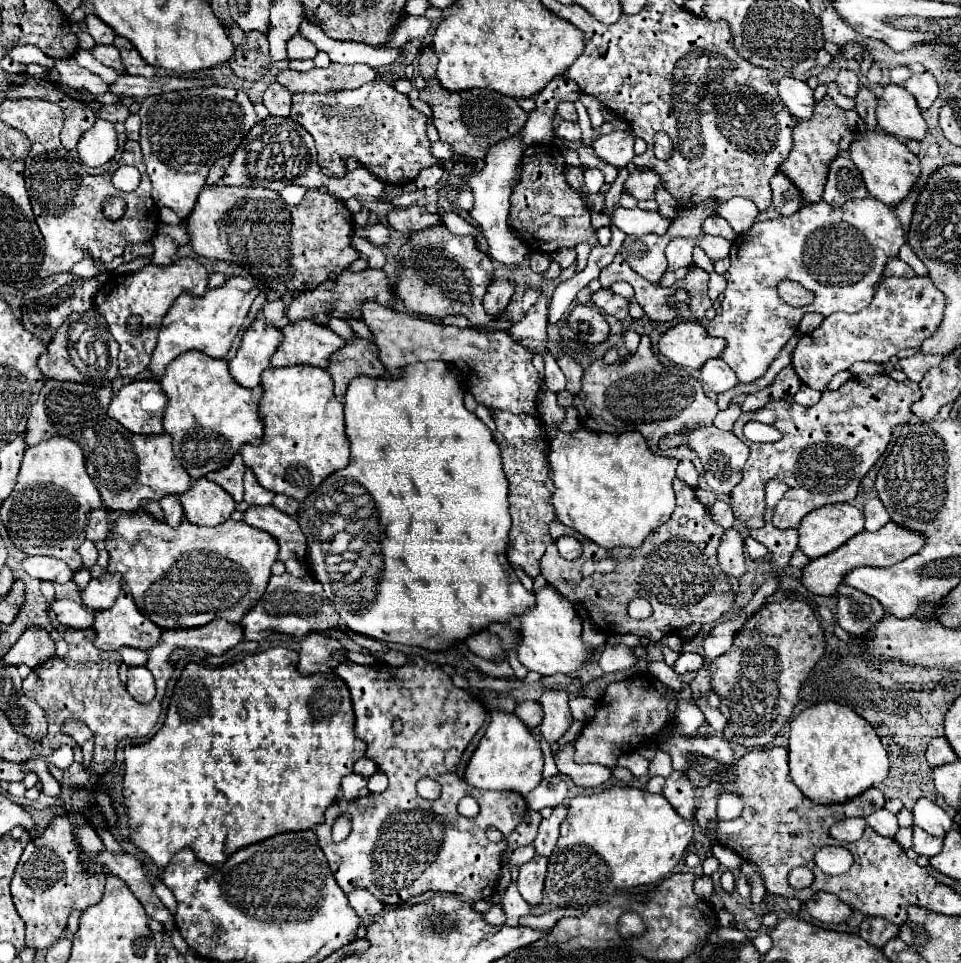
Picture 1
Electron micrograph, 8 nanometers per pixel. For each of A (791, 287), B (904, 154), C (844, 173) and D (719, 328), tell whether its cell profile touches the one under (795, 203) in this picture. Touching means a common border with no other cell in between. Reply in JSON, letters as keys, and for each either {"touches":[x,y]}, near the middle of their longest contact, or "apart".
{"A":"apart","B":"apart","C":"apart","D":{"touches":[792,213]}}

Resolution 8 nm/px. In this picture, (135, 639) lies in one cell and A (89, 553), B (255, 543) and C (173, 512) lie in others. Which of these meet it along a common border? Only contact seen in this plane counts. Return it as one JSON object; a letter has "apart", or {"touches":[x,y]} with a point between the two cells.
{"A":"apart","B":{"touches":[139,610]},"C":"apart"}

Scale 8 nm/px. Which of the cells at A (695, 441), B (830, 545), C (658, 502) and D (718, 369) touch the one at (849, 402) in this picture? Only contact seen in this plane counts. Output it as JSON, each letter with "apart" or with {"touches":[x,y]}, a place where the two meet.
{"A":{"touches":[742,469]},"B":{"touches":[820,507]},"C":"apart","D":"apart"}

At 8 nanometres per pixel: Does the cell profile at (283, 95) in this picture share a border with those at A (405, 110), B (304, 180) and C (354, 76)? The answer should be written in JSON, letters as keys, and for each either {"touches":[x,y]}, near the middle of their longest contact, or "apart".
{"A":{"touches":[290,104]},"B":{"touches":[279,116]},"C":{"touches":[284,86]}}

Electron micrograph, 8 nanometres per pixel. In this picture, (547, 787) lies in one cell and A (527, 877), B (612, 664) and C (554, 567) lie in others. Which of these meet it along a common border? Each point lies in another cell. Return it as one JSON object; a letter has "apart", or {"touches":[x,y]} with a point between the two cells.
{"A":"apart","B":"apart","C":"apart"}

